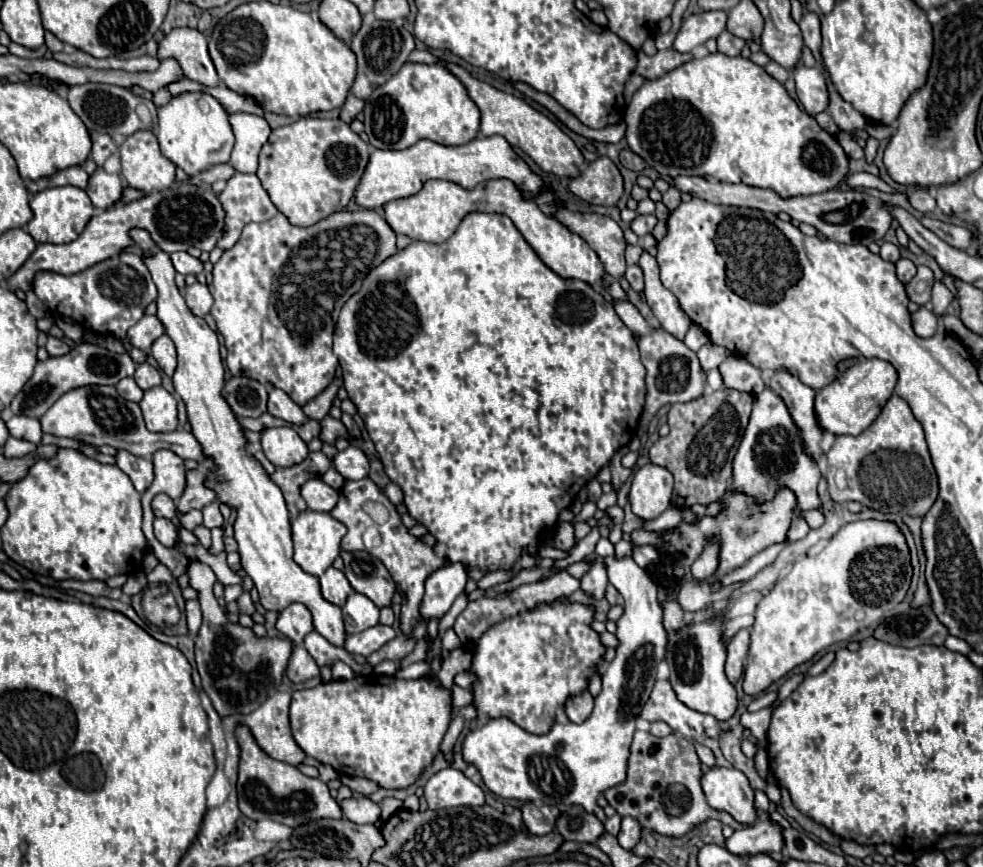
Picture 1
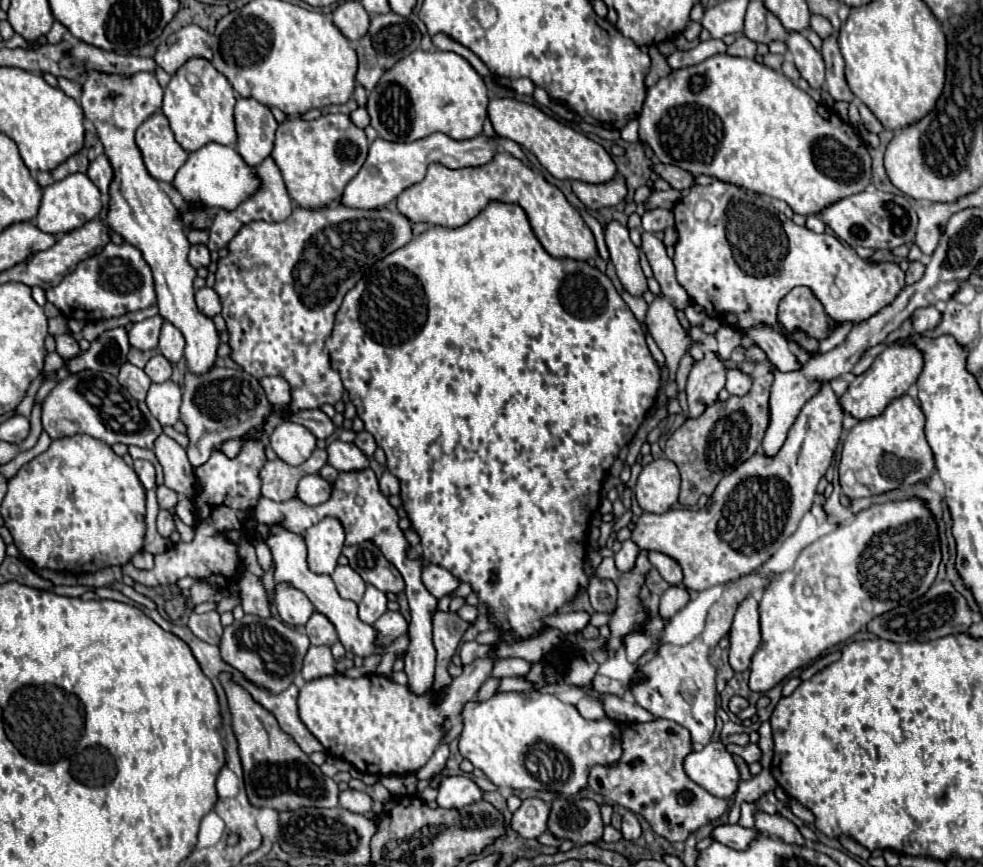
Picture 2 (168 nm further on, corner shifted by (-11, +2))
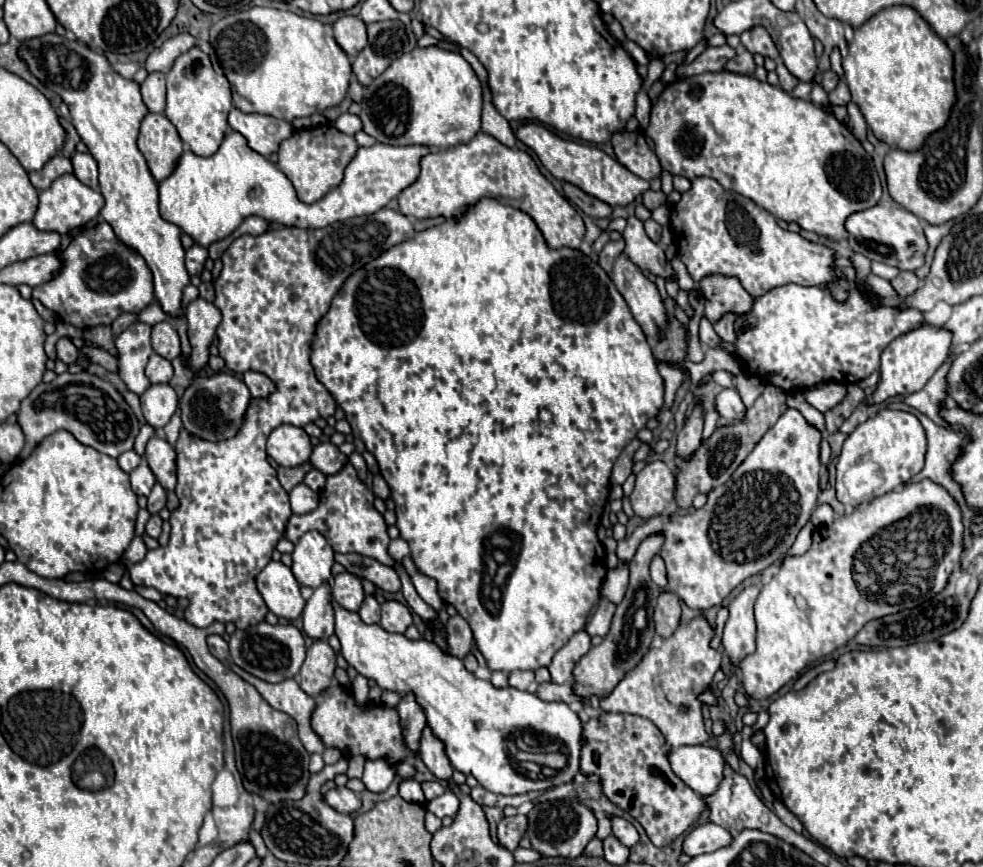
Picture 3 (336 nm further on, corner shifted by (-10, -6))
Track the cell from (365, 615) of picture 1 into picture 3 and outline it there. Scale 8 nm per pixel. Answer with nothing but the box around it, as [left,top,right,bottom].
[359,596,381,624]

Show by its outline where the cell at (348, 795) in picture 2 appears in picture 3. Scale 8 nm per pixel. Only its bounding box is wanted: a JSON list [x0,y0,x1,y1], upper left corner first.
[325,788,361,814]

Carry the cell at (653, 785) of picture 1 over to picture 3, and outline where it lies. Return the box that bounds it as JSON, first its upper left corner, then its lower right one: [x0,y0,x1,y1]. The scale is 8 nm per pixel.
[581,712,707,846]

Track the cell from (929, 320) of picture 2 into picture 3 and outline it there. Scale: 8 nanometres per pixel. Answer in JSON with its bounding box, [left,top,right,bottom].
[723,284,925,392]

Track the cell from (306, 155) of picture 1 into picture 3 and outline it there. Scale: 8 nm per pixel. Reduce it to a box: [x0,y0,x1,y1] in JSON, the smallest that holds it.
[279,124,357,204]

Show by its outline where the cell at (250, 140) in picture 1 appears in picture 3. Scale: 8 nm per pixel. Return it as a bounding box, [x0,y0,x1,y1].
[229,108,293,158]

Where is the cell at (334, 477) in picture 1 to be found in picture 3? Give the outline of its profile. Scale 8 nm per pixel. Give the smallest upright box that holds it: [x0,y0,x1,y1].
[305,468,327,492]

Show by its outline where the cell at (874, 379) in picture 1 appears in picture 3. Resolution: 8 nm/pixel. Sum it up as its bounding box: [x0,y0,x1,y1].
[865,324,951,404]

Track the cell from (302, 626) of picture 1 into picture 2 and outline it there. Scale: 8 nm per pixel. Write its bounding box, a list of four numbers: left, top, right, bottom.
[274,582,314,626]

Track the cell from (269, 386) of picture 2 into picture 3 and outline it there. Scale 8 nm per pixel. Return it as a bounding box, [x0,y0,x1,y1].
[243,372,275,398]

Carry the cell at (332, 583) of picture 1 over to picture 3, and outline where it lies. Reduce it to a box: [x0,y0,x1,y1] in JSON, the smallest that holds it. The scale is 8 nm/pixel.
[331,572,365,612]

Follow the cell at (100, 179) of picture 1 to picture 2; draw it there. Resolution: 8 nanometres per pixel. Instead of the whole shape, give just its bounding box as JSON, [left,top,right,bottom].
[88,154,112,194]

